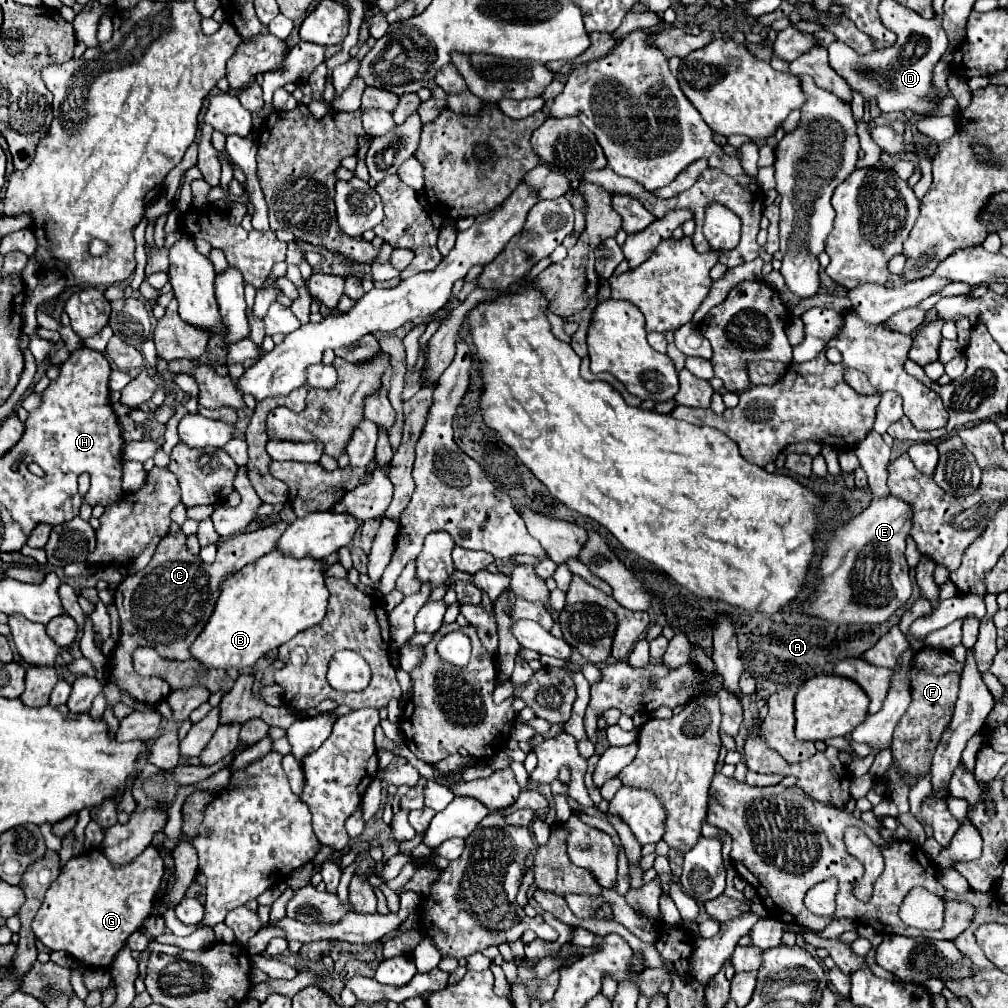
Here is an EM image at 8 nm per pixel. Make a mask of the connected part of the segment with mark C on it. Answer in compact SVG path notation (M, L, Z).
M280 520L272 526L260 528L250 534L238 534L226 538L222 540L222 544L218 544L218 556L212 564L204 564L200 556L188 552L186 536L182 530L162 538L150 564L138 570L136 574L126 576L114 592L114 604L118 608L122 626L120 626L118 646L112 652L114 658L110 656L108 674L112 678L124 676L124 682L120 682L118 686L128 692L156 694L156 702L166 700L170 694L170 686L162 678L138 676L132 668L132 652L138 646L150 646L164 658L176 658L176 660L190 658L190 644L198 638L202 628L208 624L224 580L230 574L238 572L242 566L272 552L286 528L288 522Z

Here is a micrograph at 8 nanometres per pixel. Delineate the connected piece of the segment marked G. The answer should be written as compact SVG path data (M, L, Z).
M148 846L126 866L110 864L98 848L74 856L48 888L32 930L48 950L64 950L84 966L106 970L114 954L126 946L128 936L142 928L144 920L152 914L162 878L164 860L154 846Z

